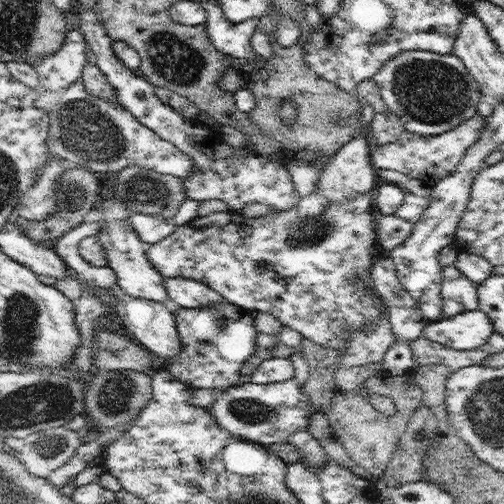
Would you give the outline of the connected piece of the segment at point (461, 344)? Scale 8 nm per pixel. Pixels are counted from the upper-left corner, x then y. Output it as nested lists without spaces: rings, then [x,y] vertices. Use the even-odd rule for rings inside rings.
[[[464,312],[456,317],[430,320],[423,334],[432,342],[456,350],[487,348],[487,340],[494,332],[493,322],[484,312]]]

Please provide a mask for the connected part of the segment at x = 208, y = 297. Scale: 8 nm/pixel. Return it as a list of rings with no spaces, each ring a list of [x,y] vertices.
[[[182,277],[165,278],[166,294],[174,306],[182,309],[202,308],[214,303],[227,303],[218,292],[210,290],[206,284]]]

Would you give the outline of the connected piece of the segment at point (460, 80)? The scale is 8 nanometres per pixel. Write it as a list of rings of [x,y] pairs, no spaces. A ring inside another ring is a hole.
[[[406,50],[391,58],[370,79],[378,86],[388,110],[401,118],[405,130],[422,136],[436,136],[456,128],[478,114],[478,103],[483,99],[480,85],[469,73],[465,64],[452,53],[440,55],[424,50]]]

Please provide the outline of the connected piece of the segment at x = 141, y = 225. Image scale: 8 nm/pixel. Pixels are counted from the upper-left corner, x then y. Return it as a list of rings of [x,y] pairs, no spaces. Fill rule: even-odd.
[[[132,213],[129,221],[134,232],[138,233],[138,237],[147,245],[161,242],[174,232],[177,226],[173,219],[163,219],[142,213]]]

